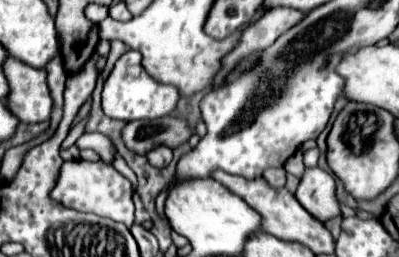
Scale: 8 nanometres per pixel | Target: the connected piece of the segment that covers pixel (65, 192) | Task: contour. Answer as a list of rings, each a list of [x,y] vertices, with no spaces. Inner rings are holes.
[[[86,160],[64,162],[56,188],[50,192],[50,198],[78,212],[94,212],[98,216],[106,216],[116,222],[122,222],[126,226],[134,224],[132,184],[118,170],[114,170],[112,164],[106,164],[102,160],[100,162],[86,162]]]

